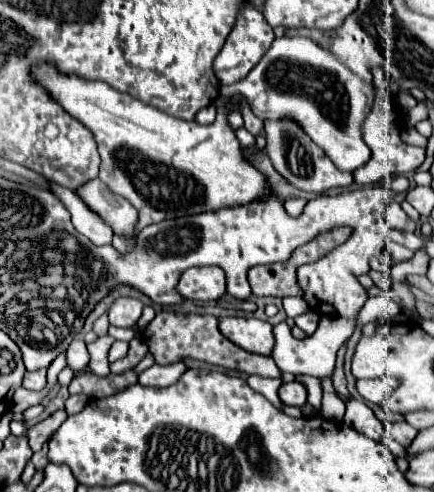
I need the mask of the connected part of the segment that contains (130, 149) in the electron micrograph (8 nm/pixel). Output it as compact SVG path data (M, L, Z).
M38 62L30 68L30 76L34 84L46 88L46 92L68 112L72 118L82 122L90 132L94 134L94 140L98 144L98 154L100 154L100 174L98 178L116 194L124 196L140 214L140 222L136 230L146 228L148 224L156 224L168 218L180 218L188 214L198 214L206 210L218 210L224 206L234 206L234 204L248 204L256 198L262 198L270 194L270 186L266 184L264 174L250 166L240 152L238 138L234 130L228 124L228 114L236 108L236 104L226 104L218 108L214 124L200 126L194 122L184 122L174 116L162 114L154 106L146 106L144 102L122 94L108 86L106 82L98 80L84 80L76 74L62 74L54 64Z

